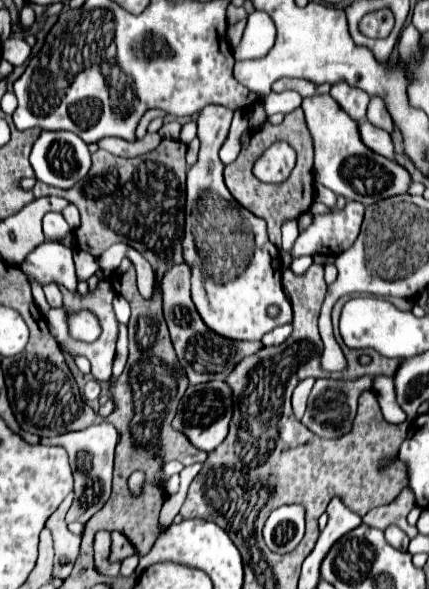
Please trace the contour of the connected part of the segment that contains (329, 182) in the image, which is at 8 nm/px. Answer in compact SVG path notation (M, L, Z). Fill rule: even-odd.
M330 95L306 97L302 101L302 111L314 143L314 173L318 183L336 195L342 195L350 201L360 201L364 205L372 205L374 201L408 191L412 183L410 173L396 161L366 149L358 133L358 123L352 117L346 117L346 111Z

